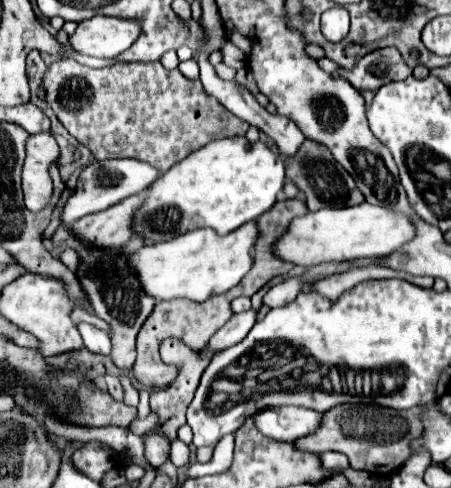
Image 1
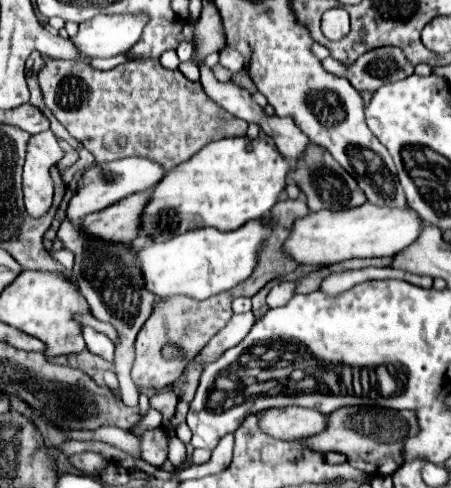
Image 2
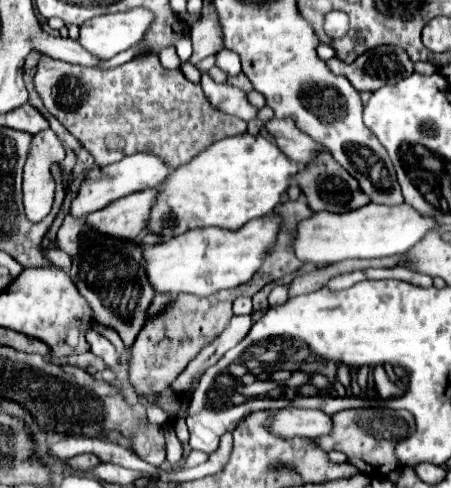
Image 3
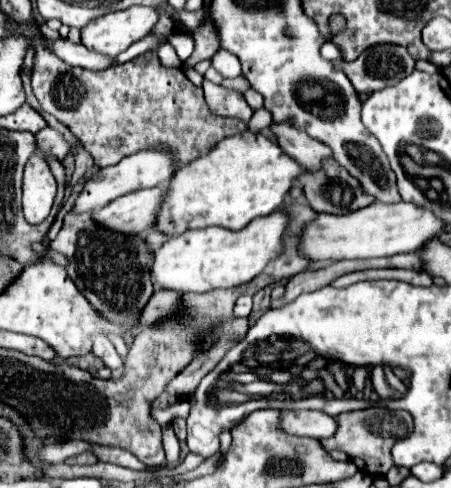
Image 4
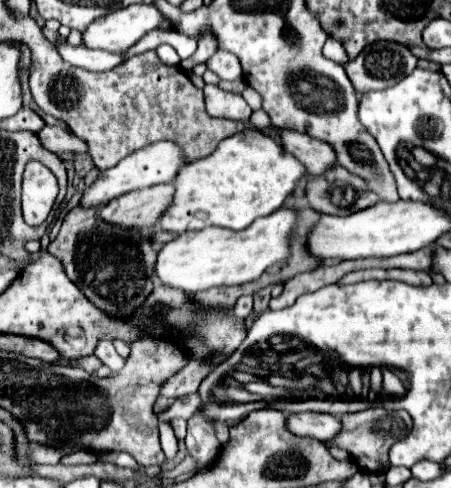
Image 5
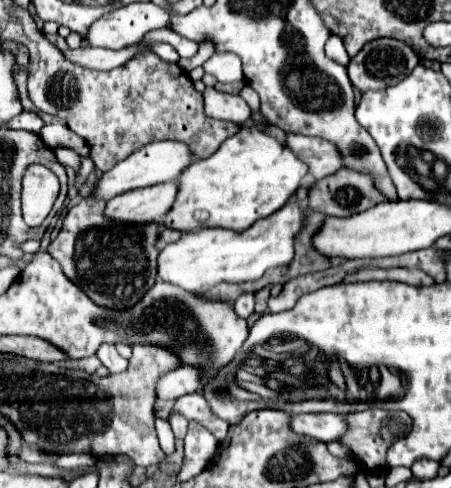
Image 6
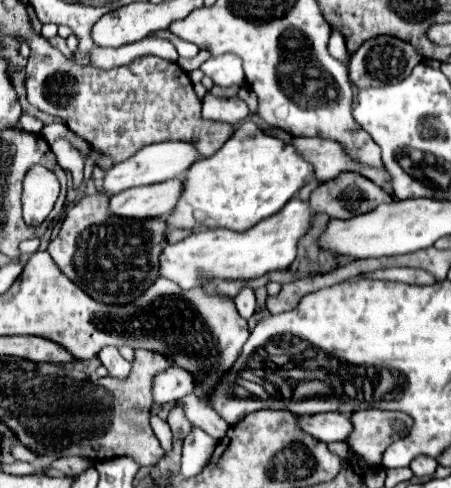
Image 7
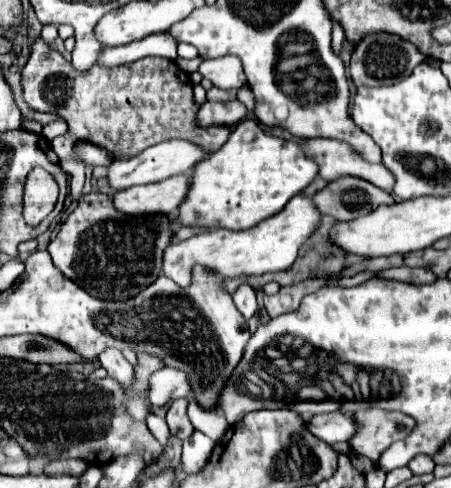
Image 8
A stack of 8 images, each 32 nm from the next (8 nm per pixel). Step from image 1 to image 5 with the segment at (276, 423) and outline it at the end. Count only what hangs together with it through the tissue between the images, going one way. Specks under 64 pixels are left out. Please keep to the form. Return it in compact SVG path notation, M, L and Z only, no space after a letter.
M302 412L302 414L288 414L286 426L296 436L308 436L320 442L328 442L330 438L336 438L340 434L342 420L332 414Z

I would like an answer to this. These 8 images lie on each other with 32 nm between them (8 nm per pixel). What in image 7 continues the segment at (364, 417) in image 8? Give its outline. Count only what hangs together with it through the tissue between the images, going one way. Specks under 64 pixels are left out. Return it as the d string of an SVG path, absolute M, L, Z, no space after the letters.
M378 408L360 410L350 416L354 430L348 436L348 446L368 460L374 468L380 466L384 450L398 438L404 438L412 428L412 418L404 412L386 412Z

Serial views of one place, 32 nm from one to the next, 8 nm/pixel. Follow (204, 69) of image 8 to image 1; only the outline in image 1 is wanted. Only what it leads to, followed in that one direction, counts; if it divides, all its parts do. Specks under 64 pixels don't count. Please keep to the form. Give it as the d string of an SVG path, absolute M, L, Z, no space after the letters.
M226 42L224 48L222 48L222 62L224 62L226 66L234 68L234 70L240 70L240 68L246 64L244 54L242 54L234 44L230 44L230 42Z

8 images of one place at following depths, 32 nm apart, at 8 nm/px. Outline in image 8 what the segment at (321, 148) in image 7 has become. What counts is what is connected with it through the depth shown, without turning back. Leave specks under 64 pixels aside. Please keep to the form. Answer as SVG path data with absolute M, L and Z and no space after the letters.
M304 140L304 148L308 148L308 152L320 164L320 176L326 180L356 176L386 192L394 190L394 176L388 172L388 168L384 168L384 164L364 160L350 144L344 144L342 140Z

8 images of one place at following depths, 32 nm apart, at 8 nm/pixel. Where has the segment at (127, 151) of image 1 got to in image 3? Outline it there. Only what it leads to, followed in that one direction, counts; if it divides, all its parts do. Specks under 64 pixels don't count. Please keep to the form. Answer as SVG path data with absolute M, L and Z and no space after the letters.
M40 54L34 74L34 88L40 100L44 102L44 108L52 116L56 116L72 136L76 136L82 142L82 146L94 156L98 166L108 166L130 154L152 152L166 158L170 168L178 168L180 164L190 162L216 140L246 132L244 120L214 110L198 84L192 84L182 74L182 70L166 70L156 54L136 56L134 60L110 70L74 66L50 58L48 54Z

